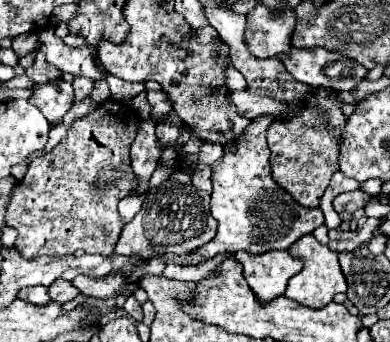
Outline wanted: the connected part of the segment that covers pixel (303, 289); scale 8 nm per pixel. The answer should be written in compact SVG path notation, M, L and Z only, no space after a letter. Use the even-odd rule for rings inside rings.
M312 234L300 238L300 242L296 242L296 246L290 246L290 250L304 262L304 268L296 276L290 278L288 288L284 292L288 298L296 300L302 306L318 310L318 308L324 308L326 304L330 304L334 300L334 294L346 292L346 278L342 274L342 268L338 262L338 252L332 252L328 246L320 244Z

